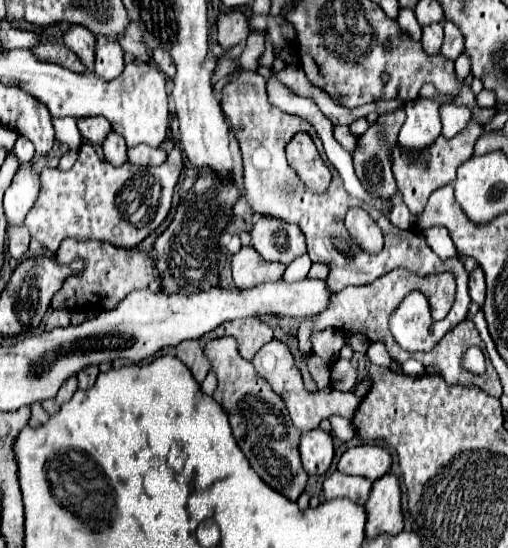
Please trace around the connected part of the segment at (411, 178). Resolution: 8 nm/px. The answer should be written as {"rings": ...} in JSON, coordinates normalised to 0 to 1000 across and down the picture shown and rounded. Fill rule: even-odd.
{"rings":[[[925,221],[921,232],[906,246],[898,246],[894,254],[862,250],[854,265],[839,268],[827,279],[795,279],[795,272],[780,276],[780,265],[776,265],[776,272],[768,279],[772,312],[776,312],[776,327],[783,334],[783,352],[791,356],[807,389],[827,392],[831,378],[839,374],[839,363],[846,359],[846,352],[894,330],[894,319],[898,319],[902,305],[933,283],[933,261],[945,246],[949,246],[949,228],[937,224],[937,221]]]}

